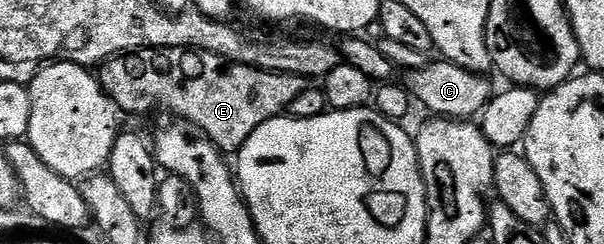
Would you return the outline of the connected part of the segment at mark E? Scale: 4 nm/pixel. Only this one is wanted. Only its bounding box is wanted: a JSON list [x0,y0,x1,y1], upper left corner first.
[98,48,310,153]

